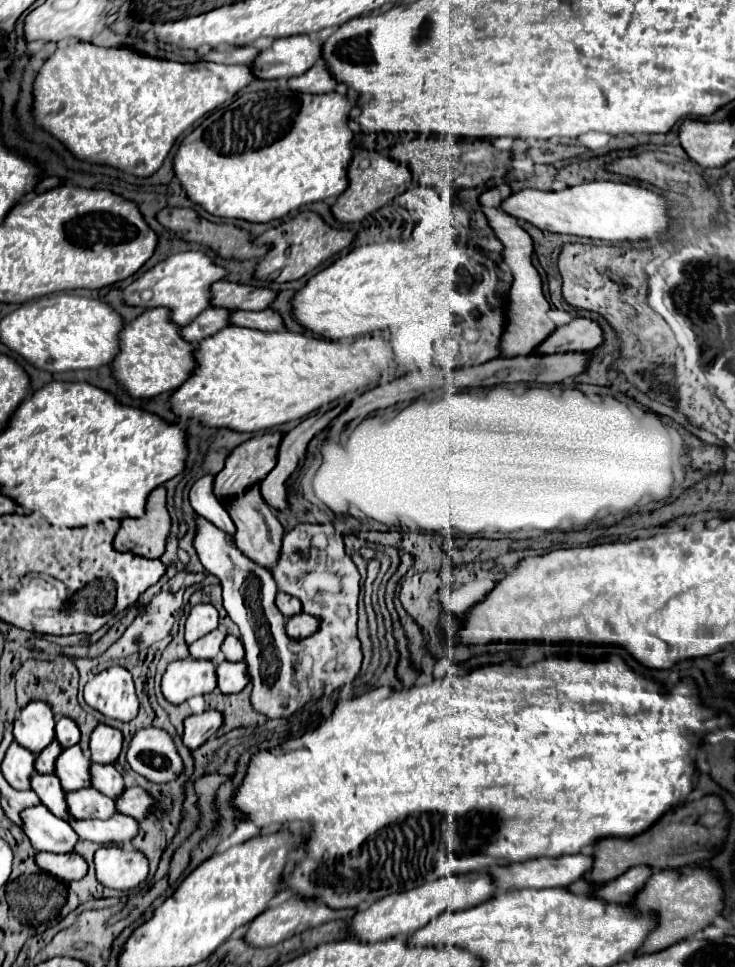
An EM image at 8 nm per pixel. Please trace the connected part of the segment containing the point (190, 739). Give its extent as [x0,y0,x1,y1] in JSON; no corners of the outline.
[184,710,224,750]

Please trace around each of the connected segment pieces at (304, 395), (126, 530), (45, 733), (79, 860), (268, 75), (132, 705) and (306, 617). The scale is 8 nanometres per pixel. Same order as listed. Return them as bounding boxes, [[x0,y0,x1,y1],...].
[[170,326,394,432],[114,486,172,558],[14,702,54,754],[36,852,88,880],[254,34,322,80],[84,666,138,722],[288,614,320,638]]

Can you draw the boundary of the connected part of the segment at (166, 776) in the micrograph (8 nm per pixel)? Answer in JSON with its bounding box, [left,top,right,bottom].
[126,728,182,784]

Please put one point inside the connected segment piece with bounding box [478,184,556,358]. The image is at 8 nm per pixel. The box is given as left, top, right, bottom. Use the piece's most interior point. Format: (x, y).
(528, 326)

